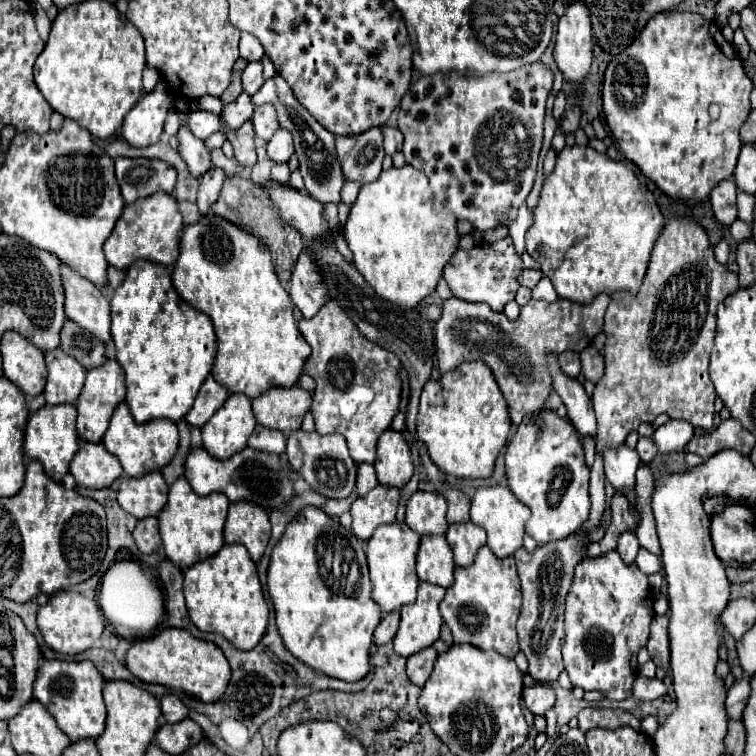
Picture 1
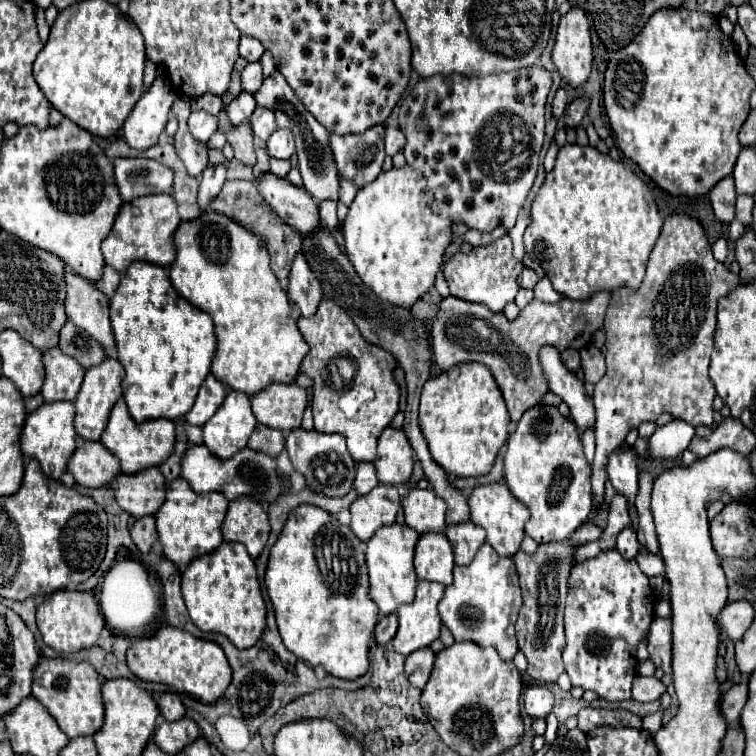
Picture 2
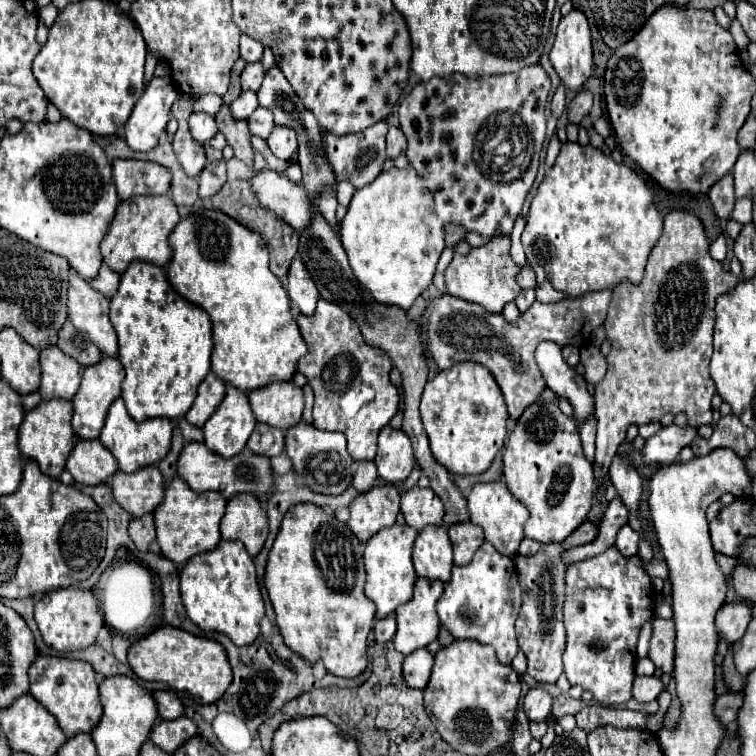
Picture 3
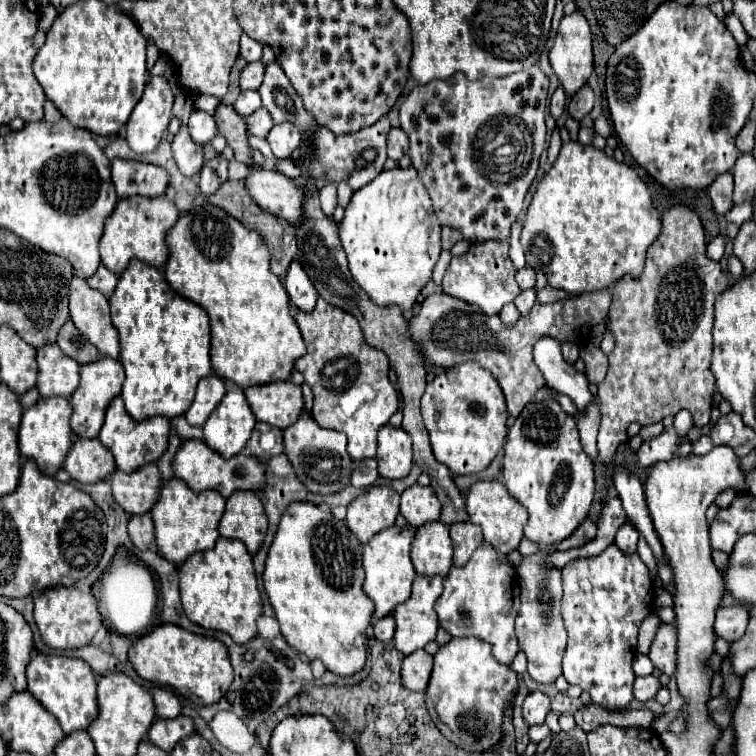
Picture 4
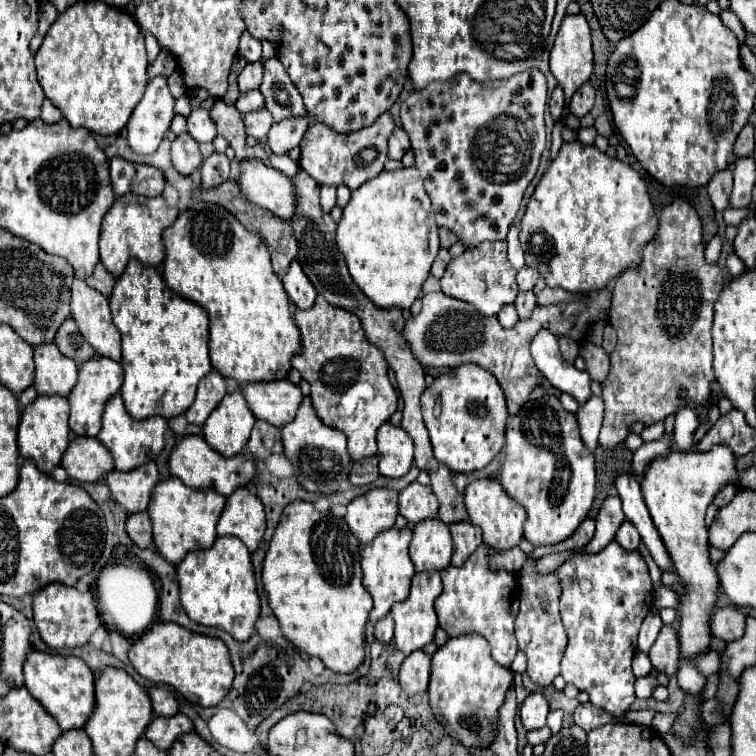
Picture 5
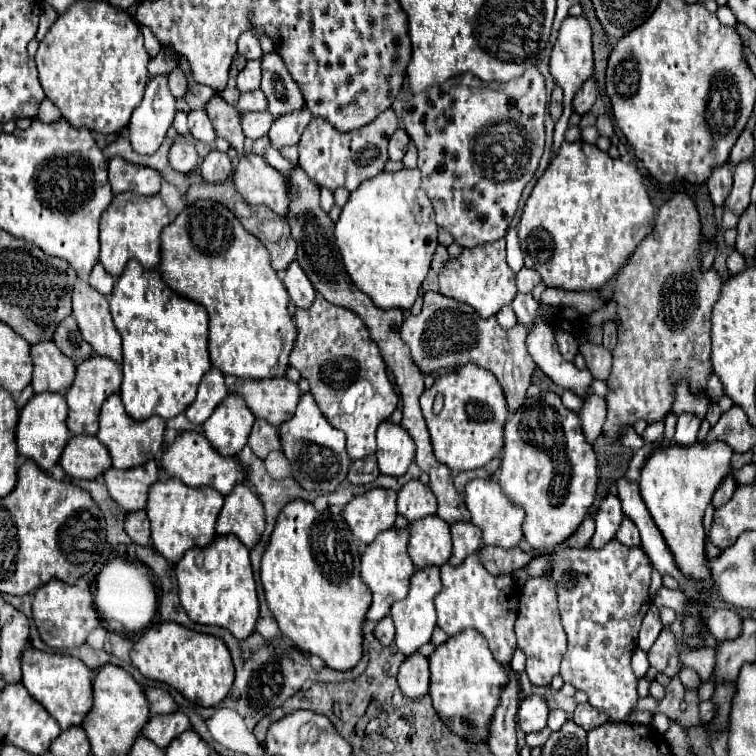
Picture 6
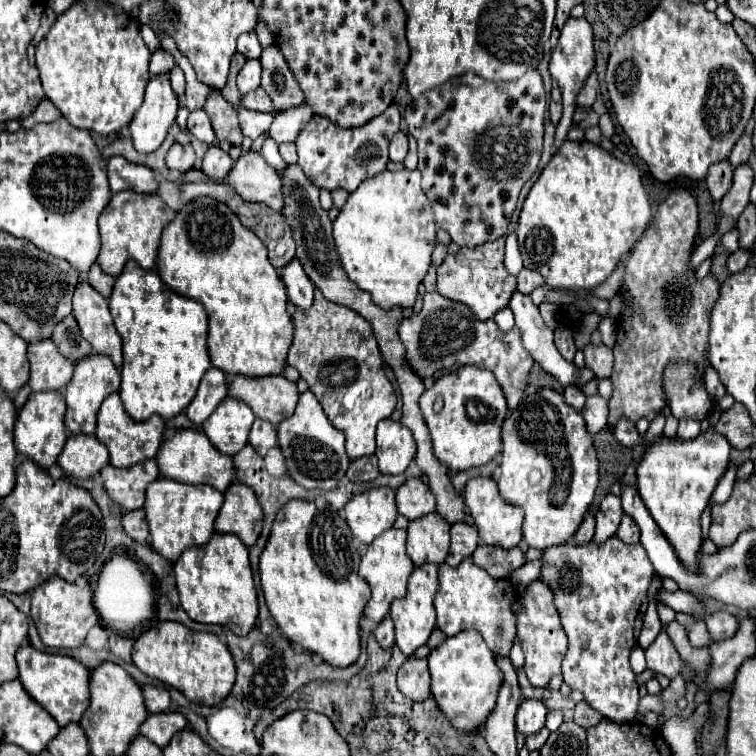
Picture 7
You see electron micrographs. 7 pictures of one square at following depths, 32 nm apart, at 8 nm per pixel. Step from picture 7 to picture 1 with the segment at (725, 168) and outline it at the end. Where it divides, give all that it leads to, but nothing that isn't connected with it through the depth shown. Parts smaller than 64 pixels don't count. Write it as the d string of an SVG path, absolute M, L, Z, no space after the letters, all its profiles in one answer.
M724 180L712 190L710 202L714 208L714 216L722 226L730 226L738 218L736 184L732 180Z

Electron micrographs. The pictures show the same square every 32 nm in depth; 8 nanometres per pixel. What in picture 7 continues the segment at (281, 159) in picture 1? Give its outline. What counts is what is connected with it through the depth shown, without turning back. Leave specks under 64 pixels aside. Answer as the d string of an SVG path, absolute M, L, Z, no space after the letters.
M302 104L300 108L292 108L292 112L278 112L268 130L268 136L276 144L284 144L284 142L292 144L296 142L298 134L310 122L312 116L314 114L312 114L312 108L308 108L308 104Z

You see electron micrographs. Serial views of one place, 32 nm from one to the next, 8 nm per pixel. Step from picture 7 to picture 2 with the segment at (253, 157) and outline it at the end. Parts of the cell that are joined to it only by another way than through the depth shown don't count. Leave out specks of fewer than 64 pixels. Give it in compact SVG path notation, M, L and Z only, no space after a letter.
M266 174L256 182L256 186L268 206L300 234L306 236L322 226L320 204L304 188L296 188L288 180L276 178L274 174Z

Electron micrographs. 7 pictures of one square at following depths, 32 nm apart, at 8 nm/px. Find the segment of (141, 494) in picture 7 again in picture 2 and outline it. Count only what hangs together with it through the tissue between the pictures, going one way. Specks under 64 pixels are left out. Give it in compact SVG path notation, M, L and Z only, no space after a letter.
M158 468L140 472L140 476L120 474L114 480L118 504L134 518L154 516L166 500L166 480Z

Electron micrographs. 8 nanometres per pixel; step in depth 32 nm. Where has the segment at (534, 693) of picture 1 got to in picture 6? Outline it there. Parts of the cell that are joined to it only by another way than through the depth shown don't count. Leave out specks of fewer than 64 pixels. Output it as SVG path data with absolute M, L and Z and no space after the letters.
M528 696L520 704L518 724L526 734L546 728L546 718L548 718L548 706L542 696Z

